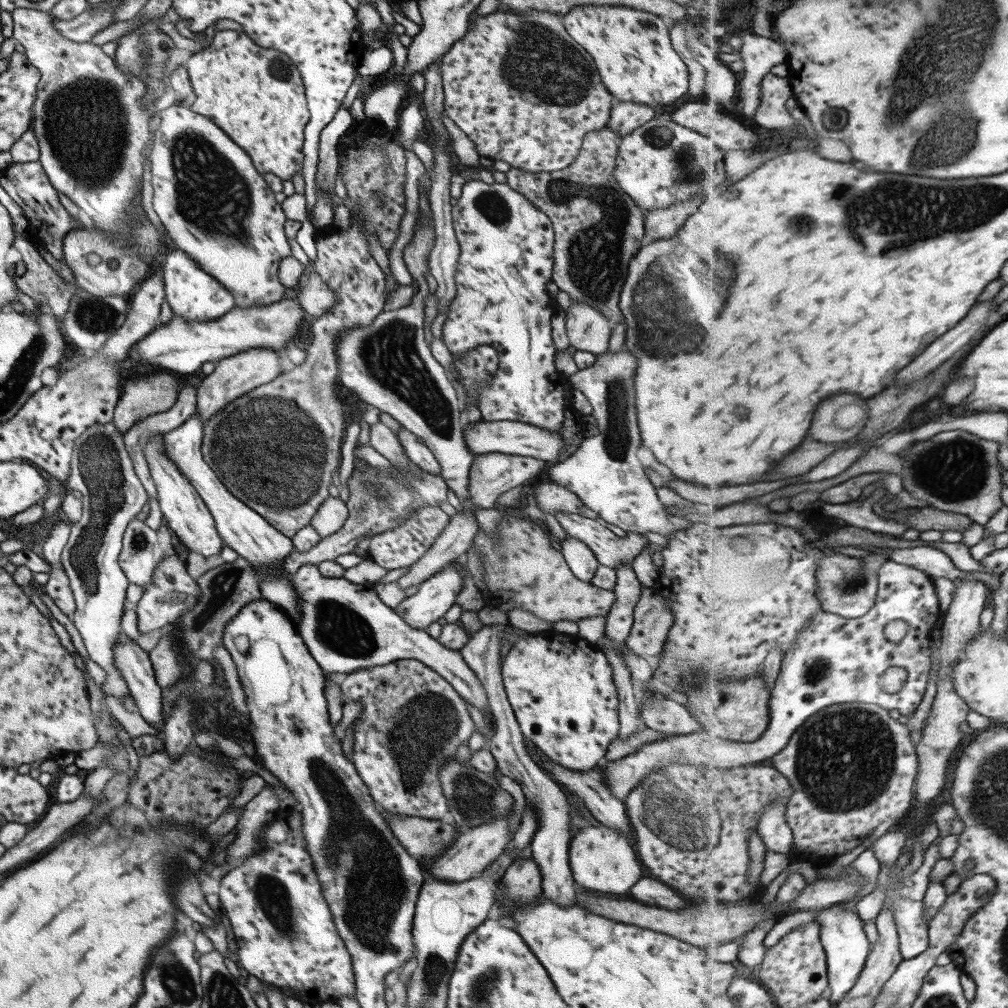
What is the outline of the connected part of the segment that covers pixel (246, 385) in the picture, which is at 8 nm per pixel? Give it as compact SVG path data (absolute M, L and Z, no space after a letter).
M250 348L244 351L222 358L215 362L213 371L205 375L201 384L196 386L196 412L202 421L211 418L220 408L223 408L231 400L239 398L243 393L252 388L265 385L281 374L279 368L279 354L268 348Z

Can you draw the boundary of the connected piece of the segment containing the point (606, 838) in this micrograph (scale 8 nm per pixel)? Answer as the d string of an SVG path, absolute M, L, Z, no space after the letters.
M601 823L580 828L570 839L568 863L575 885L582 890L625 894L641 878L636 851L625 833Z

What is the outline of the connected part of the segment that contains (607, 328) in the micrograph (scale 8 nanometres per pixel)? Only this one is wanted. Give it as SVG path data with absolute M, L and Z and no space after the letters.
M572 302L565 310L565 332L568 344L591 354L605 352L613 325L589 303L577 304Z

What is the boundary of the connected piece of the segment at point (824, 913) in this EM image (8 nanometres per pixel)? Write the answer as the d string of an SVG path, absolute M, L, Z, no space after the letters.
M842 904L823 909L814 920L821 925L820 936L828 956L830 988L827 996L831 1002L837 1005L840 1000L846 998L846 994L858 982L858 978L866 967L866 962L873 950L873 946L871 946L865 930L863 930L864 922L857 911L845 909Z

